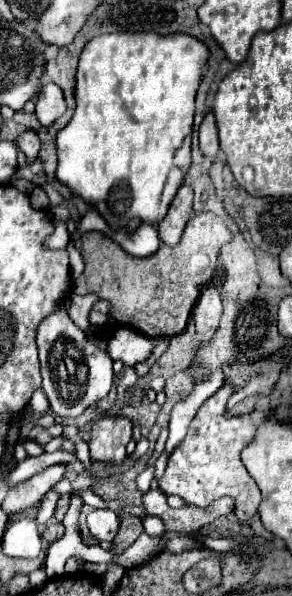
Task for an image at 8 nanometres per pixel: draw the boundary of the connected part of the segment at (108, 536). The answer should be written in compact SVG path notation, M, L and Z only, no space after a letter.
M92 510L88 514L88 528L90 528L90 534L98 540L108 540L112 542L116 532L118 532L118 526L120 526L120 520L118 520L118 514L112 512L112 510Z

